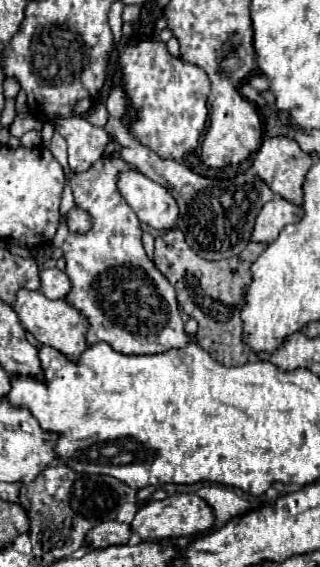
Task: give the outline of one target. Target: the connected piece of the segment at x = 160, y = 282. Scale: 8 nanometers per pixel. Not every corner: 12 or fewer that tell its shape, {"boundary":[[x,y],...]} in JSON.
{"boundary":[[133,167],[71,175],[93,217],[63,243],[89,345],[123,355],[185,347],[173,285],[117,191]]}

